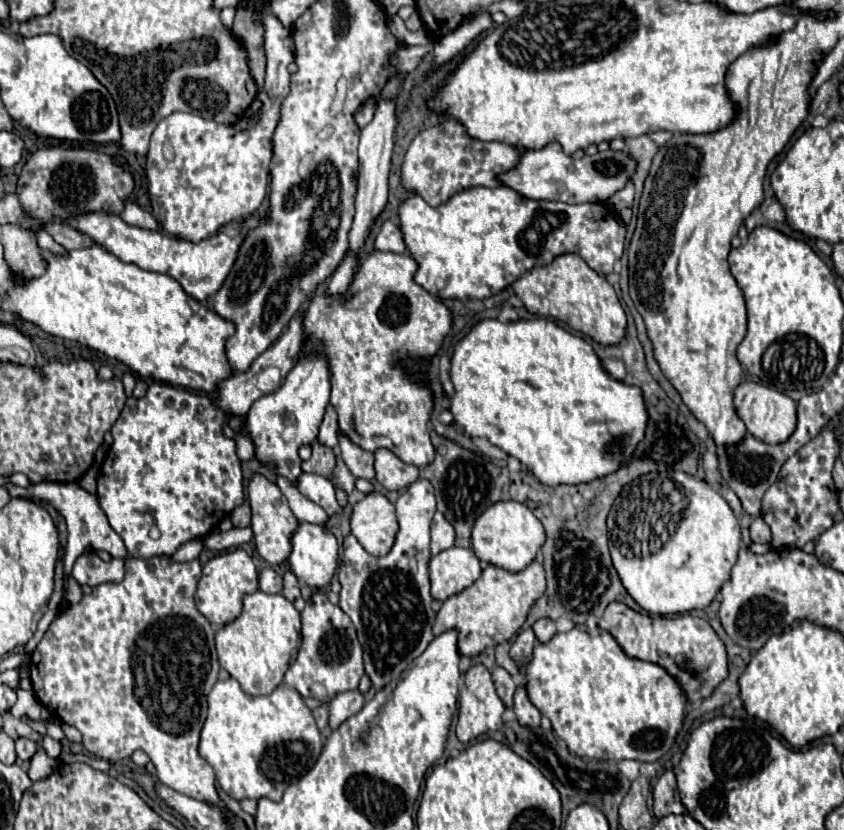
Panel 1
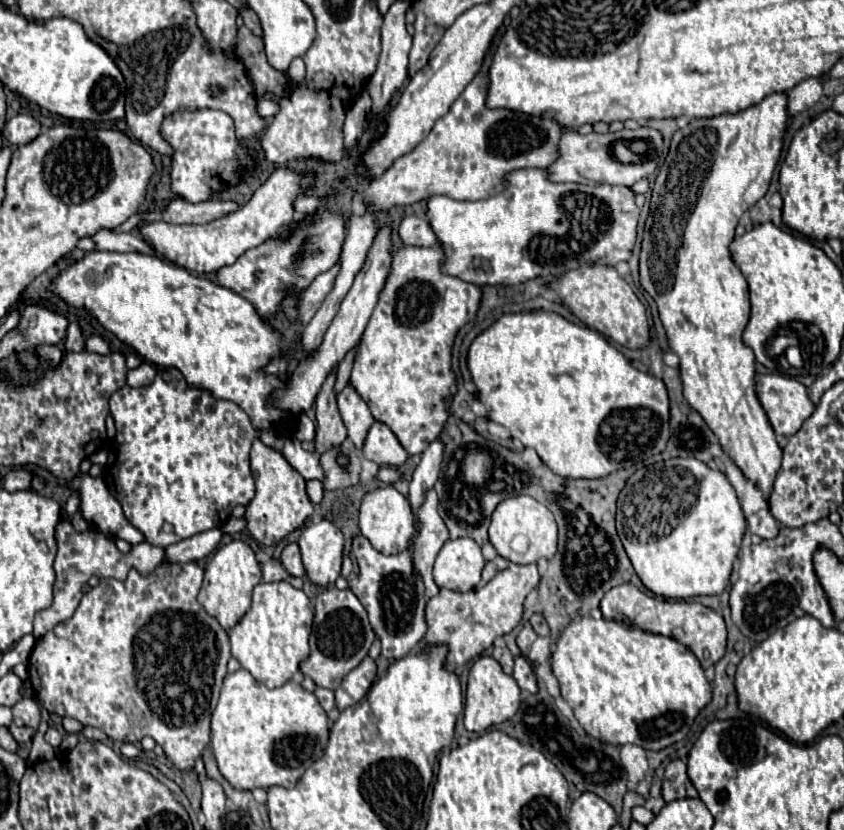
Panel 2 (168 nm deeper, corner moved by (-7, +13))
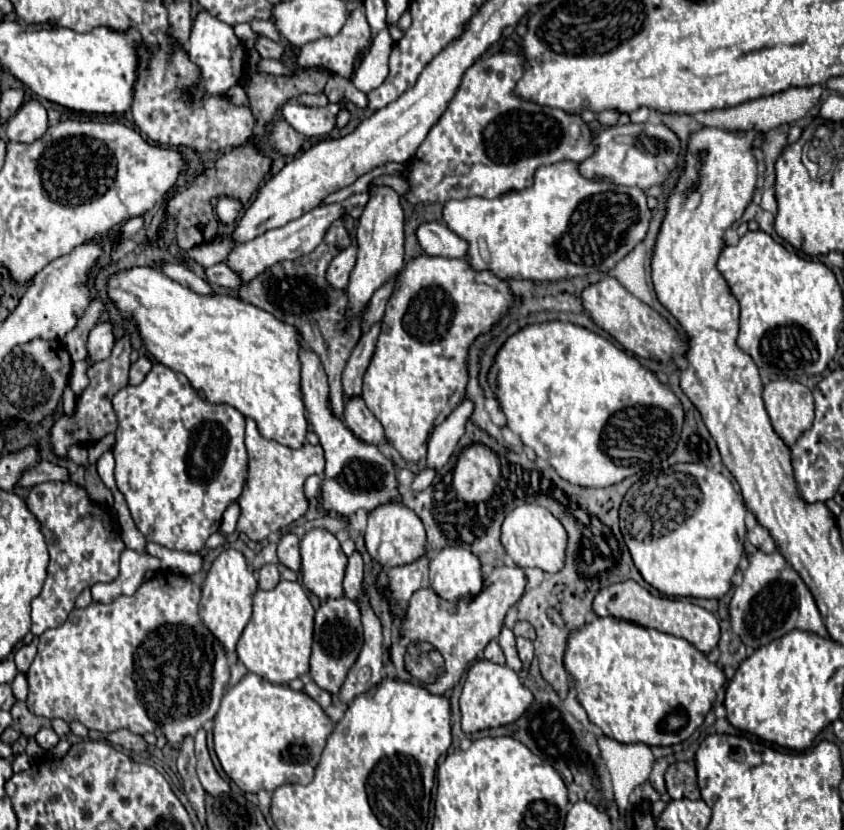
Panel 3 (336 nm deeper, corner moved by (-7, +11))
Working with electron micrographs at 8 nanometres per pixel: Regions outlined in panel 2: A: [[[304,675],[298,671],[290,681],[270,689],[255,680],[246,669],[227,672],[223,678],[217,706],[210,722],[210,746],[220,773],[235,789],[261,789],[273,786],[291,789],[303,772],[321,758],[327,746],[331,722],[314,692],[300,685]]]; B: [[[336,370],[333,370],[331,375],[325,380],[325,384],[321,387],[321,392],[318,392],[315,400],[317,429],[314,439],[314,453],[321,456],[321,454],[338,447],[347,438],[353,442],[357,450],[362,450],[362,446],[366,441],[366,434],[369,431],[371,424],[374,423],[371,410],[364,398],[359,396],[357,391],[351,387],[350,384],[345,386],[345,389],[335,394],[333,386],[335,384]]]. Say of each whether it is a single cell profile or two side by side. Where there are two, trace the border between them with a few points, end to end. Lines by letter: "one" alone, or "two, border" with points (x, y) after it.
A: one
B: two, border (337, 396), (338, 413), (348, 437)

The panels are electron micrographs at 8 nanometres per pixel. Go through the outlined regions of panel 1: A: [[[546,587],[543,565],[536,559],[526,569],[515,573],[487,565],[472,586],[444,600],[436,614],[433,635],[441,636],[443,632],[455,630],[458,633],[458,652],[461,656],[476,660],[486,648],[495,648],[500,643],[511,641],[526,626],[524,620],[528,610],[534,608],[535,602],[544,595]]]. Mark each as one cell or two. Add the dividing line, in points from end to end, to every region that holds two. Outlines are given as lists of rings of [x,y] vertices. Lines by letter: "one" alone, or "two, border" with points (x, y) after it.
A: one

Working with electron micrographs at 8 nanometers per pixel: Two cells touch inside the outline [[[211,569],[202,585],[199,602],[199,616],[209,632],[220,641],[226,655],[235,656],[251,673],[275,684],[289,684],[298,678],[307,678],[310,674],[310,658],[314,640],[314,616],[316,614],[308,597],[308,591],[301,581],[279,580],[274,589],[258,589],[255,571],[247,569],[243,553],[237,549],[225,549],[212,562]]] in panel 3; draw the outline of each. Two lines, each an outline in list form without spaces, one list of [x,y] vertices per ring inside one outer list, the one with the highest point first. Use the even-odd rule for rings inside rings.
[[[225,549],[212,562],[211,569],[202,585],[202,594],[199,602],[199,616],[209,632],[220,641],[226,655],[235,656],[236,645],[241,638],[252,616],[252,601],[258,591],[258,580],[255,571],[247,569],[247,561],[243,553],[237,549]]]
[[[279,580],[274,589],[258,589],[252,601],[252,616],[236,645],[235,657],[251,673],[275,684],[289,684],[310,674],[316,614],[301,581]]]

